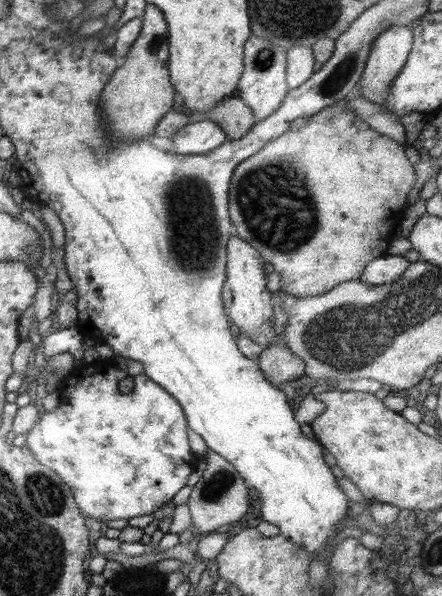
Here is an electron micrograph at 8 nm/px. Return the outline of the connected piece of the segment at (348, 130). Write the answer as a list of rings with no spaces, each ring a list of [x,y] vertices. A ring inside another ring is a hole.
[[[348,98],[314,114],[306,125],[299,122],[290,127],[285,134],[269,141],[259,152],[252,154],[245,162],[241,162],[231,177],[228,211],[233,231],[239,238],[250,242],[250,245],[259,251],[259,254],[266,260],[269,270],[279,272],[281,276],[280,291],[283,293],[299,297],[315,296],[333,290],[342,282],[357,280],[368,262],[387,254],[394,225],[400,221],[407,196],[417,182],[417,172],[405,155],[405,146],[395,142],[392,138],[379,134],[365,121],[357,118],[354,112],[347,107],[347,101]]]

